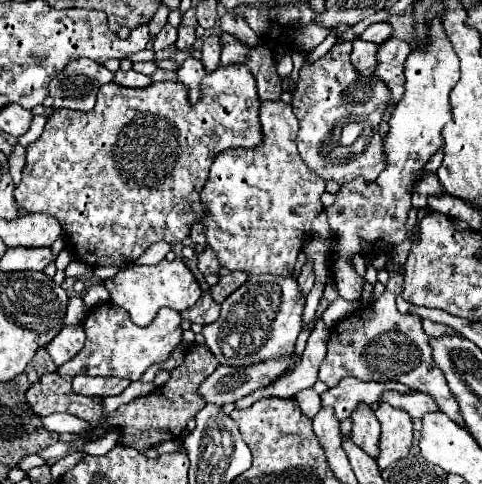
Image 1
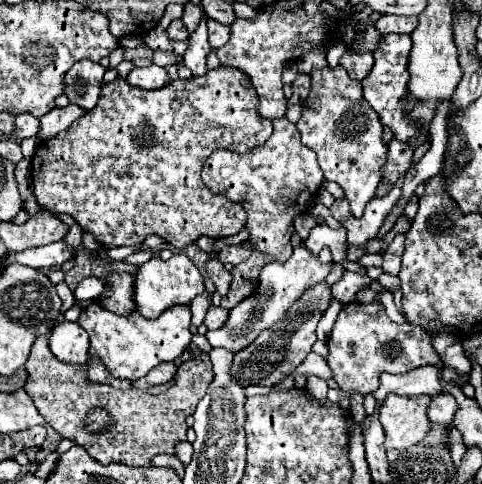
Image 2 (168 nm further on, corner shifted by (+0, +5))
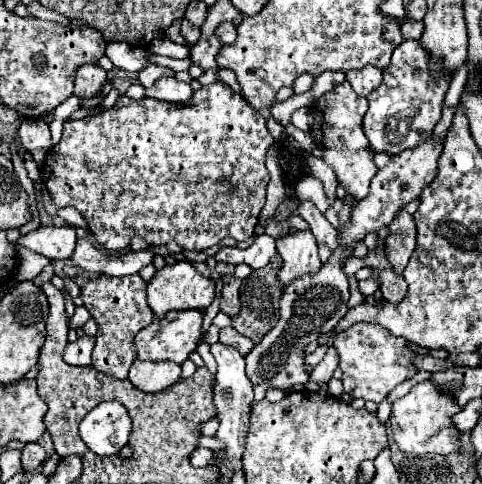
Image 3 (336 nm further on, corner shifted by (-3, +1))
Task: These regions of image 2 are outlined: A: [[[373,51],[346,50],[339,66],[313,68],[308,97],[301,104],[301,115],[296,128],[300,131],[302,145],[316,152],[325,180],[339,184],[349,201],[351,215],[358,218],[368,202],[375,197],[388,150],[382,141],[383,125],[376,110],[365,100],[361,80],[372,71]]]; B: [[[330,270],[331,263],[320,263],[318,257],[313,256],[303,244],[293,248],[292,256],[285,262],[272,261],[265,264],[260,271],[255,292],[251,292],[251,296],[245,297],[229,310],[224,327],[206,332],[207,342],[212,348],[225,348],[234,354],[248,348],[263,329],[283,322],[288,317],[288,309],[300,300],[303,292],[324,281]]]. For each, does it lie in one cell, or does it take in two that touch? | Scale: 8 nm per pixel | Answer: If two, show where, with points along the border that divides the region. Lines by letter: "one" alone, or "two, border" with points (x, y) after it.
A: two, border (339, 66), (341, 65), (353, 79), (360, 81)
B: one

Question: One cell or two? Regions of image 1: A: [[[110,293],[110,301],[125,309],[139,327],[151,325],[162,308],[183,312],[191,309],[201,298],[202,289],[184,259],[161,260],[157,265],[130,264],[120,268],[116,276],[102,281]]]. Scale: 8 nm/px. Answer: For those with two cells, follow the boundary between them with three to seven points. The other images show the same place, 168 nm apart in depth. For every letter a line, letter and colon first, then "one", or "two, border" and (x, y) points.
A: one

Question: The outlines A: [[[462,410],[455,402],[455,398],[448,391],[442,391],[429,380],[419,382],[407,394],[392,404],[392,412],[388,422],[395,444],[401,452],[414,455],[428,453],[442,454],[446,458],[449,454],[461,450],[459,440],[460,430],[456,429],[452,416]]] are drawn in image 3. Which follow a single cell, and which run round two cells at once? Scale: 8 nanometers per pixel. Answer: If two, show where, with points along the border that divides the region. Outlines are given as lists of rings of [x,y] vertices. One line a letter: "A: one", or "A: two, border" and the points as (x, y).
A: one

